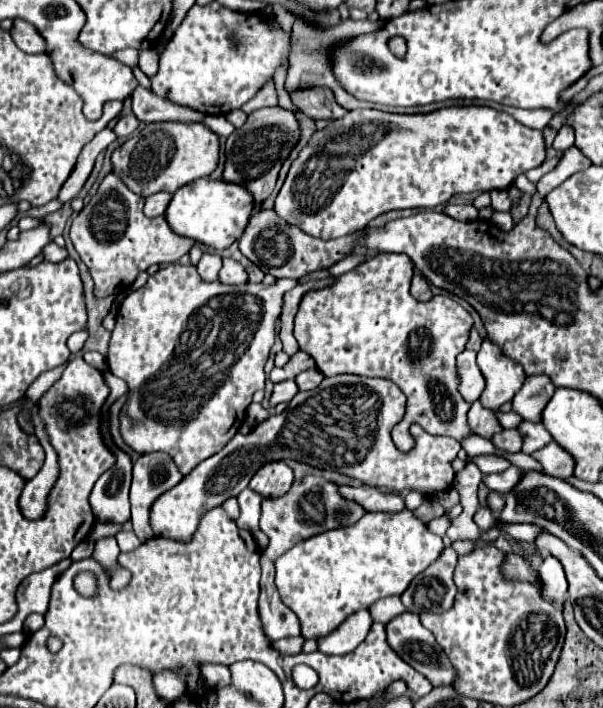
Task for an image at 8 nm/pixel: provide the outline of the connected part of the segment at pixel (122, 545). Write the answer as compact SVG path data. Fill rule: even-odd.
M119 532L115 536L121 552L131 552L141 545L141 541L131 532Z

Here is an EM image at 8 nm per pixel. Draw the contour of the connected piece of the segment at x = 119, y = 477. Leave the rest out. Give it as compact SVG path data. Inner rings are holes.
M113 449L115 465L101 475L89 495L93 515L99 523L125 523L131 519L129 485L131 459L121 449Z

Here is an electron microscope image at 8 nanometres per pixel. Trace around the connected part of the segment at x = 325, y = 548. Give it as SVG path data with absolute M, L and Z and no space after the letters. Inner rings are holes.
M407 509L401 513L369 513L353 527L323 532L289 549L285 559L277 559L275 563L275 585L281 593L281 601L299 617L301 635L317 641L333 633L355 611L369 609L377 599L401 595L421 571L437 561L443 549L443 537L429 531L427 525Z

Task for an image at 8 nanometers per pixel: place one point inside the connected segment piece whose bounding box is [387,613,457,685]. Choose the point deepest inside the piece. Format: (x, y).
(416, 645)

